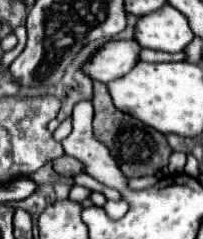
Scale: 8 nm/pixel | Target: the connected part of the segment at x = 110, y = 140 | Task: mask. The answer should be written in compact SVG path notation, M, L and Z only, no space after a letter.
M94 81L92 103L94 103L94 137L110 149L112 157L118 161L120 171L126 177L156 175L156 171L160 171L162 167L168 165L168 157L170 157L172 149L166 141L166 135L156 131L154 127L144 125L136 117L116 109L116 105L112 103L112 97L108 93L108 87L100 81Z

